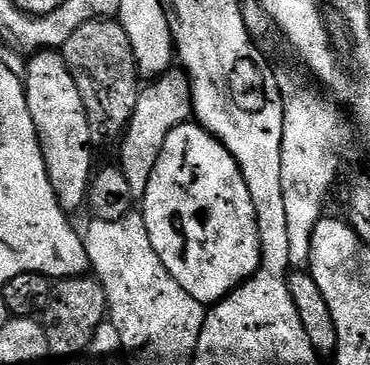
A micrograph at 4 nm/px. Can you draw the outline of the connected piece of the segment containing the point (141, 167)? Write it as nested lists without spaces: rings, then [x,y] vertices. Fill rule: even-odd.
[[[171,67],[163,76],[151,79],[147,84],[150,85],[147,88],[145,85],[139,91],[136,110],[132,110],[132,118],[126,123],[126,130],[120,137],[122,149],[116,160],[117,167],[122,169],[128,190],[135,198],[141,198],[148,190],[152,170],[156,170],[156,158],[160,158],[160,150],[164,150],[168,134],[172,134],[176,126],[187,123],[194,111],[190,80],[181,67]]]

